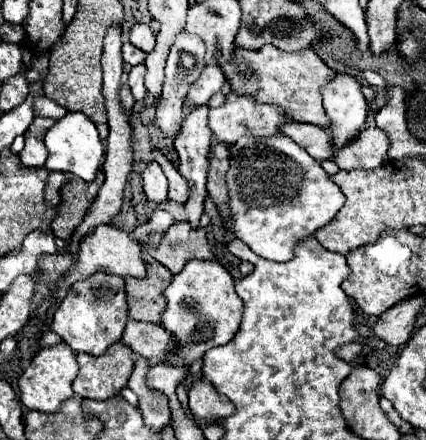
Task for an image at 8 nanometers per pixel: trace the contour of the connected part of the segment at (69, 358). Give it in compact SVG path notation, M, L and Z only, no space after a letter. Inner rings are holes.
M66 343L48 347L48 349L40 349L40 353L36 353L28 361L28 365L24 367L24 371L18 377L18 389L20 389L22 405L26 405L32 411L40 411L40 413L60 411L60 405L74 395L72 381L74 381L76 373L78 373L76 355Z

